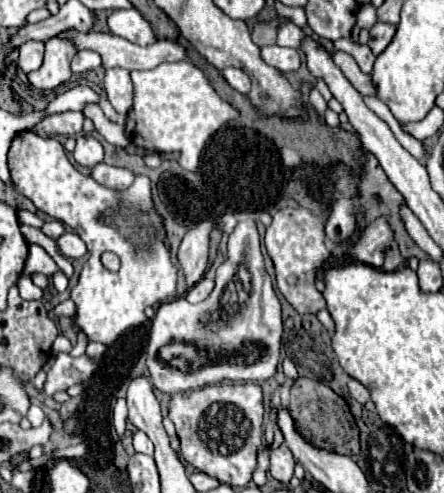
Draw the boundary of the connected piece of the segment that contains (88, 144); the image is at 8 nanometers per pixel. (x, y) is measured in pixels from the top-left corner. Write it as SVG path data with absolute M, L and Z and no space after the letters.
M88 134L76 136L76 148L74 148L76 164L84 168L94 168L96 164L102 162L102 158L104 158L102 144L94 136L88 136Z

